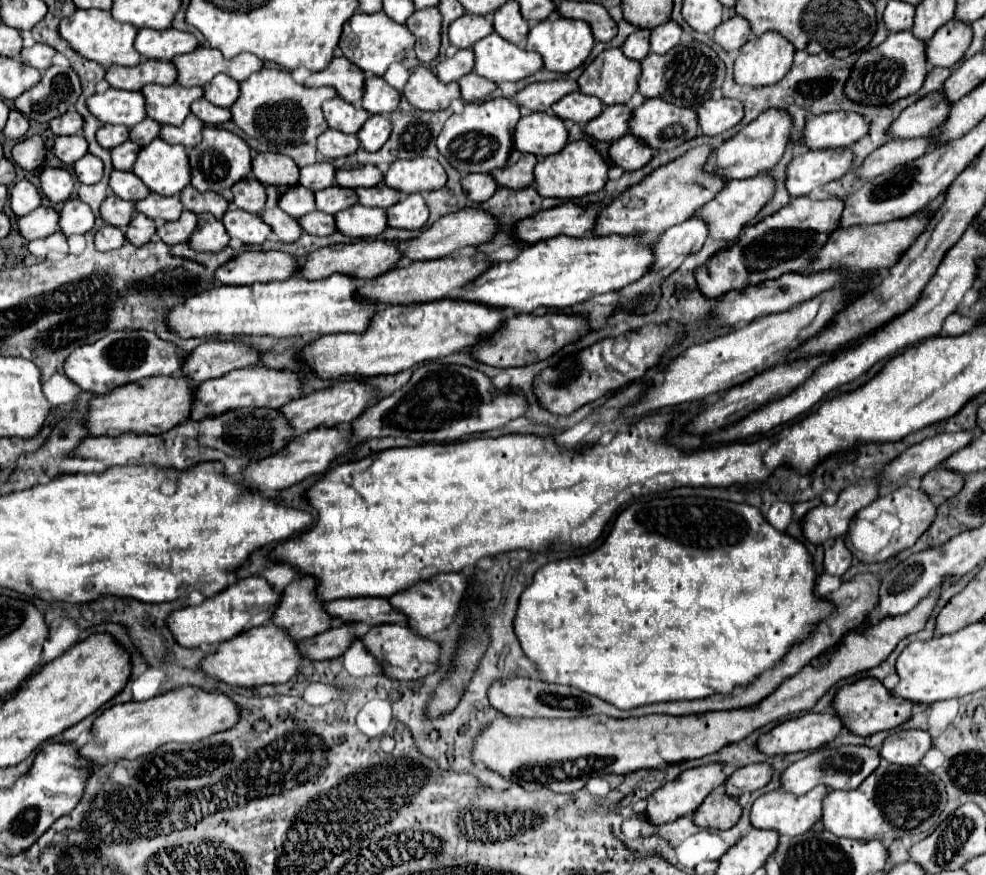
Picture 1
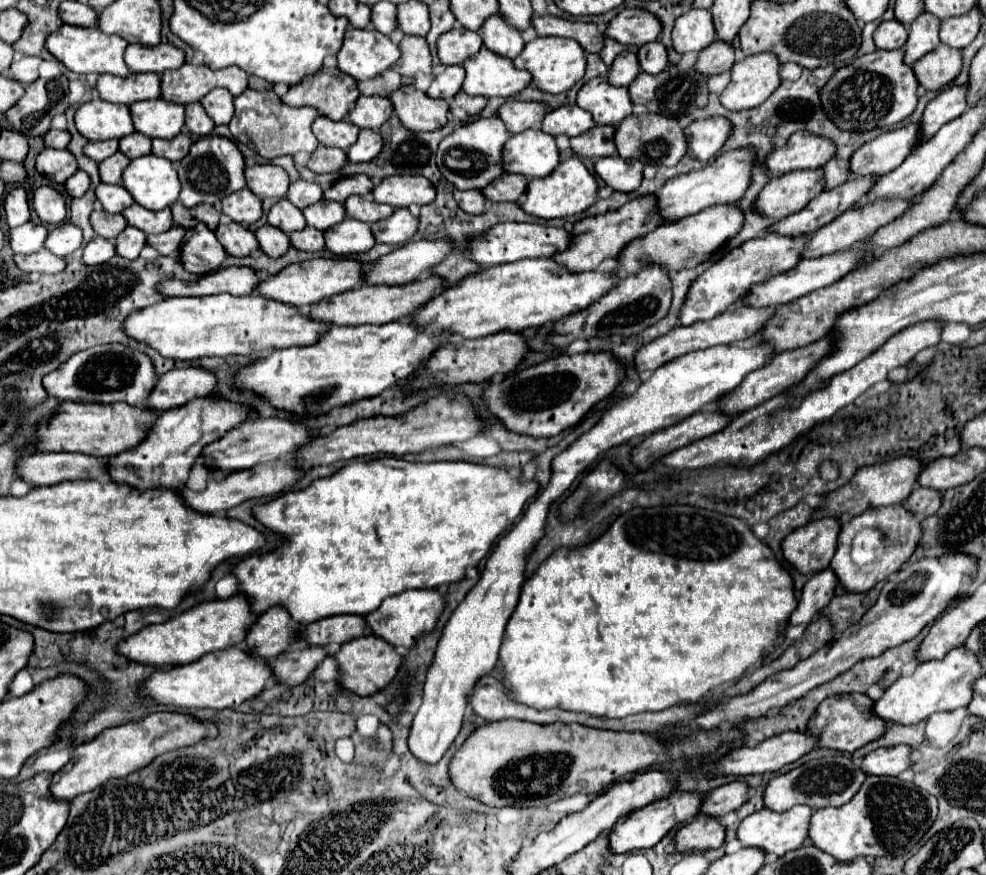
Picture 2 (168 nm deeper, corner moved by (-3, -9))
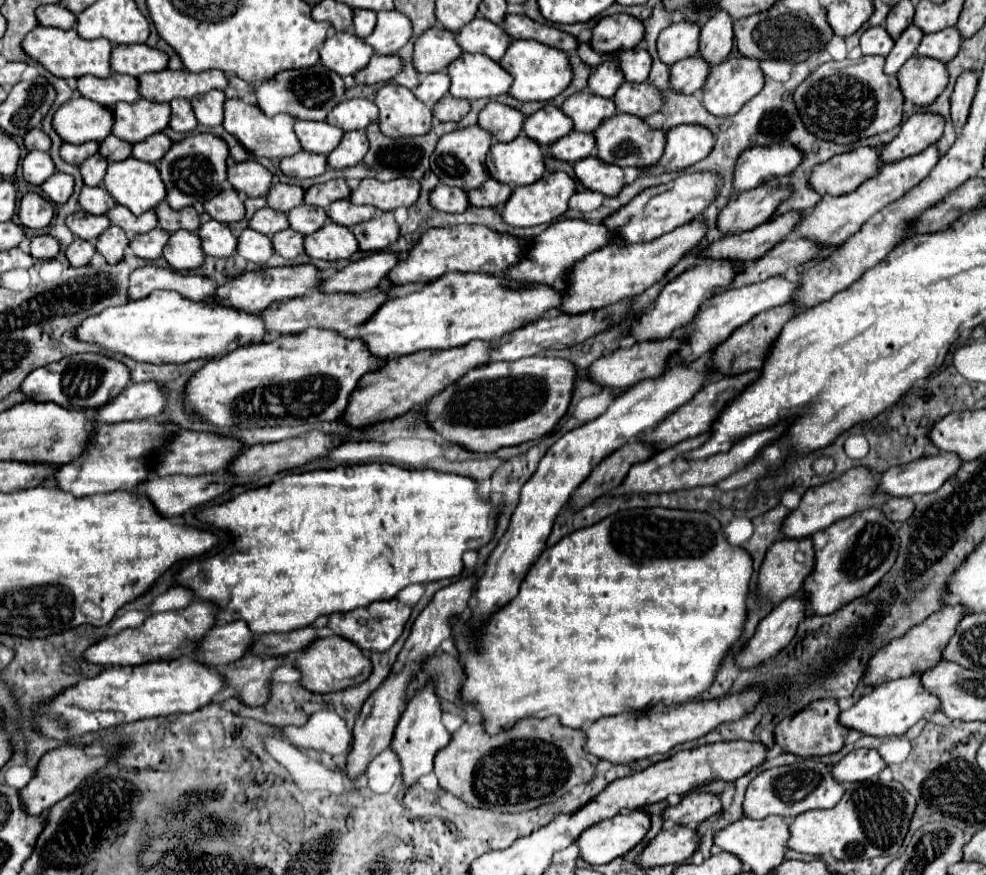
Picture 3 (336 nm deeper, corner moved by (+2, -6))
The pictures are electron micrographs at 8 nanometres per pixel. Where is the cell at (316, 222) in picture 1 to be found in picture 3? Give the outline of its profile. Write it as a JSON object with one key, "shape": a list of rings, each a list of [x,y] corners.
{"shape":[[[286,228],[272,236],[272,248],[286,260],[294,260],[298,254],[304,252],[304,236],[296,234],[292,228]]]}

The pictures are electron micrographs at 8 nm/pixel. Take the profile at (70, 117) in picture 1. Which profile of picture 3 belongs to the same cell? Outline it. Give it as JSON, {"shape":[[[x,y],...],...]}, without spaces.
{"shape":[[[36,128],[36,130],[30,130],[24,136],[24,146],[28,150],[42,150],[42,152],[46,152],[46,150],[50,150],[50,138],[40,128]]]}

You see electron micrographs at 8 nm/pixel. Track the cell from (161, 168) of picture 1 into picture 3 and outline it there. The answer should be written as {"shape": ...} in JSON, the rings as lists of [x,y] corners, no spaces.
{"shape":[[[136,158],[110,162],[102,186],[116,204],[126,206],[136,216],[154,210],[154,206],[166,198],[166,188],[158,168]]]}

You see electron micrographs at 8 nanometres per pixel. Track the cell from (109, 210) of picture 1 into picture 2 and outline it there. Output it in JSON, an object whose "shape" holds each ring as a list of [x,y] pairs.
{"shape":[[[99,209],[99,211],[91,213],[91,225],[93,225],[93,229],[95,229],[97,235],[115,239],[127,227],[127,221],[121,215],[105,213],[103,209]]]}

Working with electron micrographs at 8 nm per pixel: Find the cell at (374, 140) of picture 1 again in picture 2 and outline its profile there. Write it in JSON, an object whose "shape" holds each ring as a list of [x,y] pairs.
{"shape":[[[361,129],[357,143],[347,149],[347,157],[349,157],[349,161],[363,163],[363,161],[371,161],[373,157],[377,157],[381,153],[381,149],[383,149],[381,133],[373,131],[373,129]]]}

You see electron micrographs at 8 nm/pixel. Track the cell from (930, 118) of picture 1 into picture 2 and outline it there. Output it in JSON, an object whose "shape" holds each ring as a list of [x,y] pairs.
{"shape":[[[909,123],[861,145],[851,157],[851,171],[857,175],[885,175],[893,171],[919,143],[919,131],[921,123]]]}

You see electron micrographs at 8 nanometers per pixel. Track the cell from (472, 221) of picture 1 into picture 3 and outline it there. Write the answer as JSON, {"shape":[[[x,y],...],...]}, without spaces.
{"shape":[[[372,252],[364,258],[350,262],[336,274],[322,278],[320,290],[334,294],[334,292],[350,292],[360,294],[364,290],[378,288],[378,284],[388,276],[388,272],[396,266],[400,256],[396,254],[384,254],[384,252]]]}

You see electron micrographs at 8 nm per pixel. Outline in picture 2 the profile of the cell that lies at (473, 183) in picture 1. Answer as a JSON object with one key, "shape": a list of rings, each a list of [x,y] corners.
{"shape":[[[455,189],[455,201],[459,203],[459,207],[465,211],[465,213],[471,213],[471,215],[479,215],[485,211],[485,195],[477,189],[469,189],[469,191],[459,191]]]}

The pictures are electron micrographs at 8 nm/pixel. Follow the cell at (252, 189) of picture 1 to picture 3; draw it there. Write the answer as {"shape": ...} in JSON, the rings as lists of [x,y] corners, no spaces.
{"shape":[[[226,188],[220,194],[216,194],[212,200],[204,202],[204,210],[206,214],[210,214],[210,218],[220,220],[224,224],[238,222],[244,218],[244,204],[234,188]]]}

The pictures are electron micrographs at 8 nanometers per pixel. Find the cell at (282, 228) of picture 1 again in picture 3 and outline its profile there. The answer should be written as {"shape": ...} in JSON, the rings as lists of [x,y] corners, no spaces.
{"shape":[[[246,228],[246,230],[240,234],[240,238],[238,238],[236,254],[242,256],[242,258],[248,260],[248,262],[254,262],[254,264],[260,264],[260,266],[262,266],[262,264],[266,264],[268,258],[274,254],[274,248],[272,248],[270,238],[264,238],[264,234]]]}

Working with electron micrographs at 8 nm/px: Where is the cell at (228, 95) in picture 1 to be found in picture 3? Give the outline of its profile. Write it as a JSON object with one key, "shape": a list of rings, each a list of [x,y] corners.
{"shape":[[[210,90],[206,94],[198,94],[190,100],[196,120],[204,126],[222,124],[222,118],[224,118],[222,104],[224,104],[224,94],[220,90]]]}

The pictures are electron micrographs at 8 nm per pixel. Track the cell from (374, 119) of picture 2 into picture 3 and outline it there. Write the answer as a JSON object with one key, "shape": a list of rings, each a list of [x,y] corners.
{"shape":[[[352,98],[340,102],[326,118],[328,124],[342,128],[344,132],[366,130],[368,124],[378,120],[378,108],[366,98]]]}

